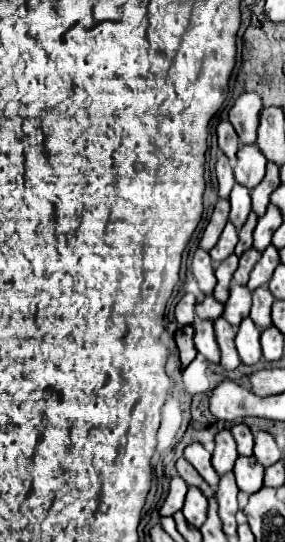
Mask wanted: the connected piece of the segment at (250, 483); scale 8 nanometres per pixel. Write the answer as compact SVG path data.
M251 455L251 457L239 457L235 461L235 477L237 477L237 485L241 491L245 493L255 493L263 487L263 471L265 467Z

